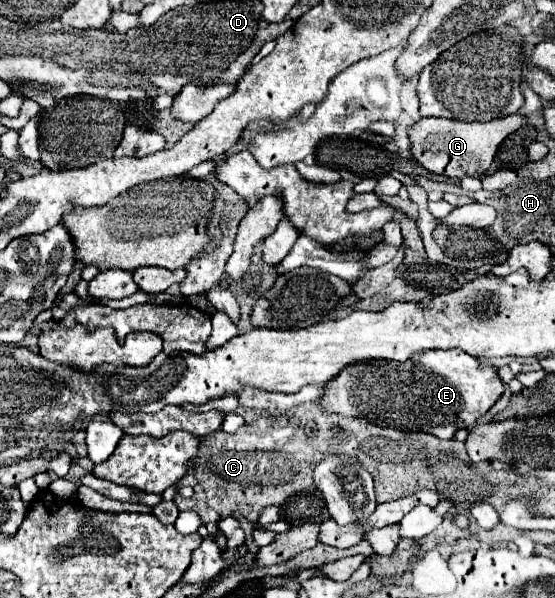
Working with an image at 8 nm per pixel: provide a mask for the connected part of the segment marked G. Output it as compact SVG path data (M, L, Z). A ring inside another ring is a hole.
M520 113L506 115L488 123L466 123L466 121L450 121L450 119L434 119L434 117L420 119L410 129L412 155L424 169L438 175L446 175L452 179L460 179L464 175L482 177L490 167L500 143L508 135L522 129L524 125L526 125L526 117Z

